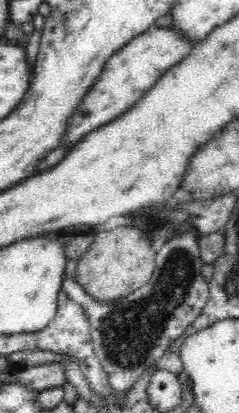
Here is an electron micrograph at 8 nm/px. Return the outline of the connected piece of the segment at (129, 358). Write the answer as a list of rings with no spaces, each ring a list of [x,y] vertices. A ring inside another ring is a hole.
[[[80,225],[39,234],[43,238],[55,239],[65,246],[66,274],[62,280],[62,291],[86,312],[91,325],[93,351],[105,370],[114,394],[128,396],[142,373],[156,364],[170,344],[189,330],[207,304],[210,297],[209,284],[206,284],[201,274],[203,264],[198,250],[197,231],[186,227],[186,233],[174,236],[159,249],[151,280],[146,285],[136,289],[130,296],[108,302],[94,301],[75,277],[76,266],[92,244],[98,233],[97,229],[90,225]]]

